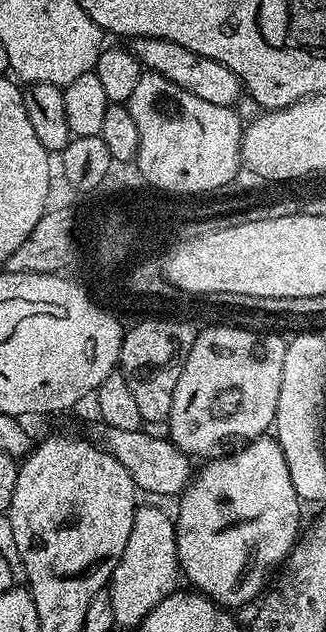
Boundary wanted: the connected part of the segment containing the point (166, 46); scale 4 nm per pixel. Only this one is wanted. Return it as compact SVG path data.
M139 36L132 41L131 51L135 54L135 58L139 58L142 69L159 73L171 82L175 82L175 86L195 94L195 98L203 98L203 102L233 108L241 92L243 96L241 77L236 76L227 65L187 50L187 46L179 46L177 42L167 42L163 38Z

